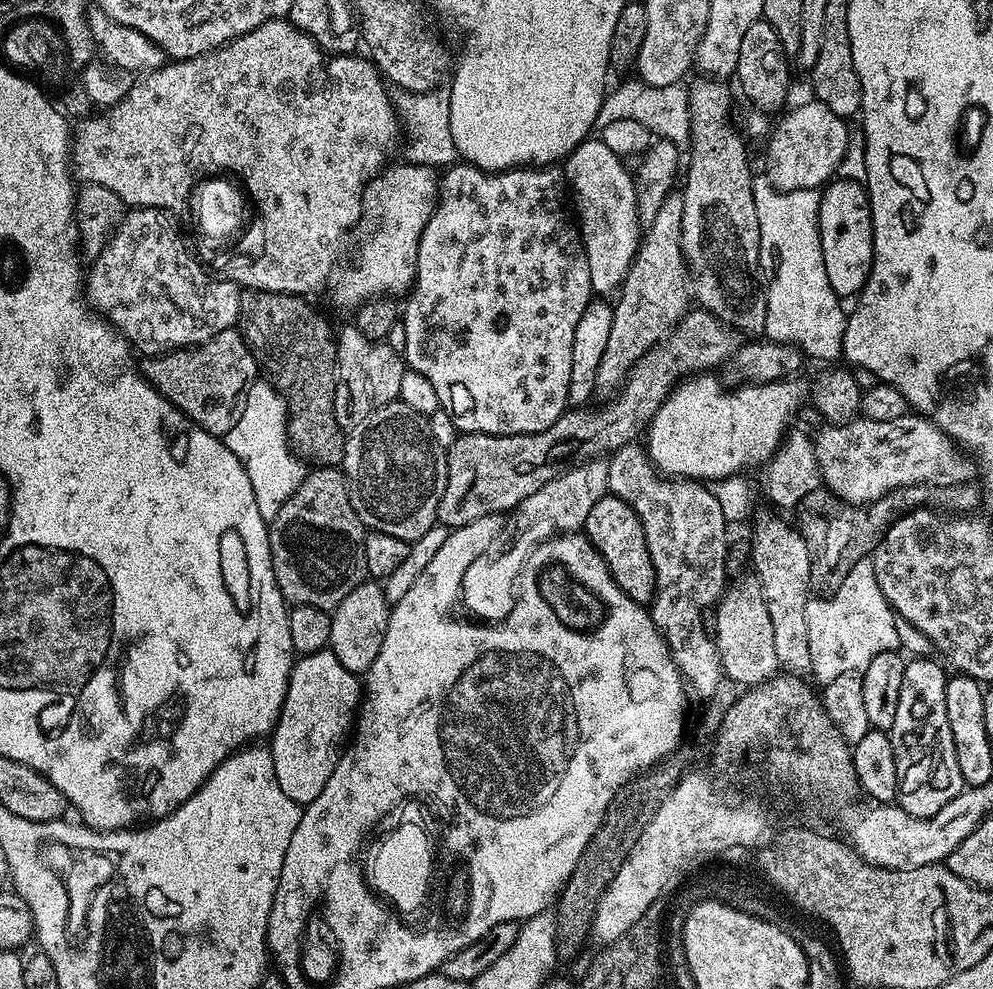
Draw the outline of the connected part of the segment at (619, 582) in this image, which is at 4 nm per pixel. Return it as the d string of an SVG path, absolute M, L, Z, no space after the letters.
M605 494L598 502L594 502L582 532L603 560L603 567L608 576L612 575L615 587L636 604L651 605L656 575L652 569L650 554L646 550L646 538L640 519L636 517L631 506L617 496Z

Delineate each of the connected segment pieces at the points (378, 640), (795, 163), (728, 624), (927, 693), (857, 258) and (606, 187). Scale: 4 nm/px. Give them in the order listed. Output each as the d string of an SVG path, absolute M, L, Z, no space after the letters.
M365 580L355 587L338 607L333 609L329 649L346 670L359 676L367 673L381 649L389 611L390 605L384 596L383 587L372 580Z
M809 99L809 104L800 104L793 112L785 111L780 125L771 129L767 137L768 143L768 183L775 186L779 192L790 190L806 190L807 188L820 188L827 185L837 175L839 166L848 155L850 132L846 125L845 117L834 114L826 105L819 100Z
M748 574L733 584L731 581L714 609L715 615L714 639L725 677L736 686L753 686L766 683L781 671L778 653L774 650L774 626L770 623L770 610L766 610L766 598L762 598L762 586L755 575Z
M911 660L904 666L902 695L898 698L898 714L890 733L894 758L898 762L898 807L906 814L923 820L938 814L946 802L953 800L966 785L958 770L954 754L954 738L946 718L946 686L949 677L932 660Z
M836 178L823 189L820 198L820 245L826 266L826 278L841 298L855 297L864 288L872 269L872 207L868 204L868 189L856 181Z
M589 138L581 142L562 164L566 184L570 189L570 200L574 205L574 216L578 221L580 239L584 242L586 262L590 262L592 290L596 294L615 293L619 289L630 270L642 239L642 225L636 213L636 181L633 173L623 164L625 163L622 157L614 154L614 150L610 150L610 146L606 146L606 142L599 138Z

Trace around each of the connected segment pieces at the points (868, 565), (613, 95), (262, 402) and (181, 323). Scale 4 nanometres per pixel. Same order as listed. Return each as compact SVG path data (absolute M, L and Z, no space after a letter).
M871 558L858 562L850 574L838 586L838 590L831 594L810 598L806 602L806 642L810 642L811 675L816 676L817 685L823 686L834 682L834 678L851 672L863 673L874 658L883 652L897 651L900 644L900 628L898 617L886 602L882 590L878 587L878 578L874 578L874 562Z
M636 78L626 82L605 95L596 118L596 128L601 129L618 122L619 119L631 119L645 126L657 139L672 140L677 148L685 149L691 143L689 102L687 87L683 83L671 83L670 86L652 87Z
M257 378L254 386L250 386L246 410L242 410L242 418L229 430L226 443L231 452L244 461L246 474L250 474L250 486L254 486L254 502L258 502L262 518L272 521L294 490L302 486L306 464L288 443L288 401L266 378Z
M132 208L120 221L116 231L108 239L108 244L100 251L100 255L91 261L92 269L89 267L86 272L86 300L93 312L104 317L116 331L123 334L126 339L133 345L144 347L144 356L151 358L161 355L165 352L173 351L177 348L187 348L197 344L204 344L210 338L214 338L214 334L218 334L227 328L236 328L240 318L240 294L241 287L239 284L233 284L230 280L222 280L213 278L206 271L199 259L184 245L184 240L180 237L180 232L176 229L176 224L171 220L169 213L163 208Z

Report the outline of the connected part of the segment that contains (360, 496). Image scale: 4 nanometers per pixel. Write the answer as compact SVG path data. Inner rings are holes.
M401 399L374 410L366 422L347 433L342 471L350 506L365 529L411 542L437 523L438 502L448 477L446 452L436 445L428 416L412 410Z

